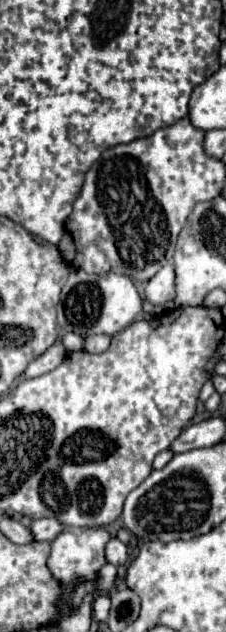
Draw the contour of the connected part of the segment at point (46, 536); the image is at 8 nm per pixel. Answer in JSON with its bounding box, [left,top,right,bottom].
[29,518,65,542]

